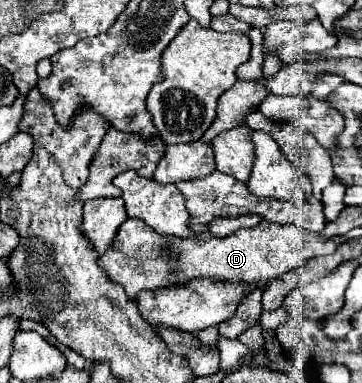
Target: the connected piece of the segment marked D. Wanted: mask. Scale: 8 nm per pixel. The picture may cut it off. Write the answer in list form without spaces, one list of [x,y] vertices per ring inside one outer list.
[[[128,218],[120,226],[106,254],[100,258],[100,268],[112,282],[124,286],[130,300],[136,300],[140,290],[168,288],[174,284],[186,284],[194,278],[214,278],[238,284],[268,282],[304,266],[314,256],[332,254],[342,242],[346,242],[342,236],[322,238],[316,232],[308,232],[292,224],[276,224],[270,220],[262,220],[254,228],[242,228],[224,238],[216,238],[210,232],[176,238],[154,232],[138,218]]]

